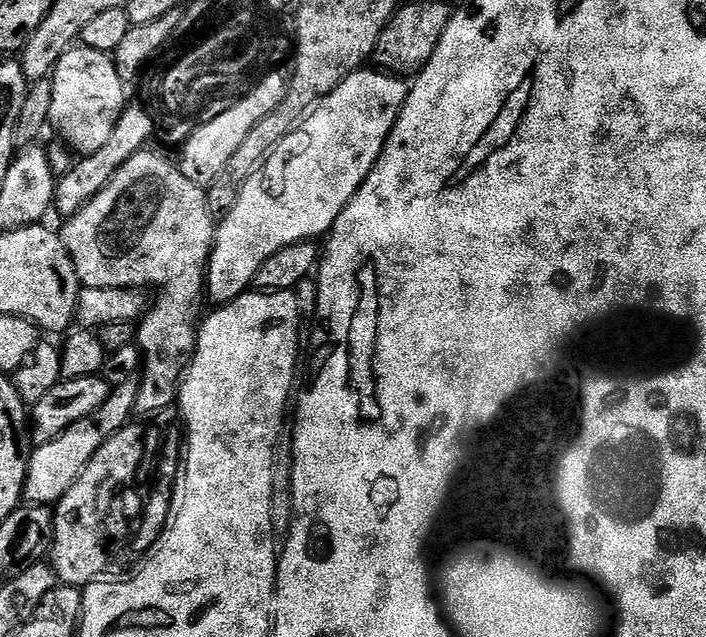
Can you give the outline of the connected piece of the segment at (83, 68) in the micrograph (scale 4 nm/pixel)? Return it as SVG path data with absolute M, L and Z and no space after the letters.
M73 46L66 54L62 54L50 79L54 86L54 99L48 115L51 131L56 131L61 136L57 137L73 153L79 154L81 157L87 158L98 150L102 150L102 146L106 145L111 134L114 133L115 124L126 107L126 100L124 100L126 85L122 82L122 78L118 78L115 59L106 52L83 46Z

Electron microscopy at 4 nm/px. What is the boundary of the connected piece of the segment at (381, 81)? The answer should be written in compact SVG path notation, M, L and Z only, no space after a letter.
M361 70L345 78L345 80L312 111L312 115L306 118L306 122L302 122L302 126L298 130L294 130L294 134L290 134L290 138L286 138L286 142L282 142L278 146L278 150L274 150L274 154L270 154L270 162L266 162L264 169L250 177L240 188L240 193L234 202L234 206L230 210L230 214L223 216L216 226L216 241L212 244L212 257L208 259L208 279L206 281L206 292L211 299L212 296L214 299L220 300L218 302L231 302L239 299L241 293L247 291L253 285L256 274L261 266L276 254L278 250L282 250L291 244L296 244L303 240L315 241L317 239L316 236L322 235L321 237L323 237L325 234L331 233L338 214L342 214L344 207L351 202L356 191L362 186L364 179L371 174L374 166L380 160L380 155L386 146L388 136L392 133L394 122L400 117L400 111L408 97L409 85L405 83L401 77L391 75L383 70L368 71L369 70Z

